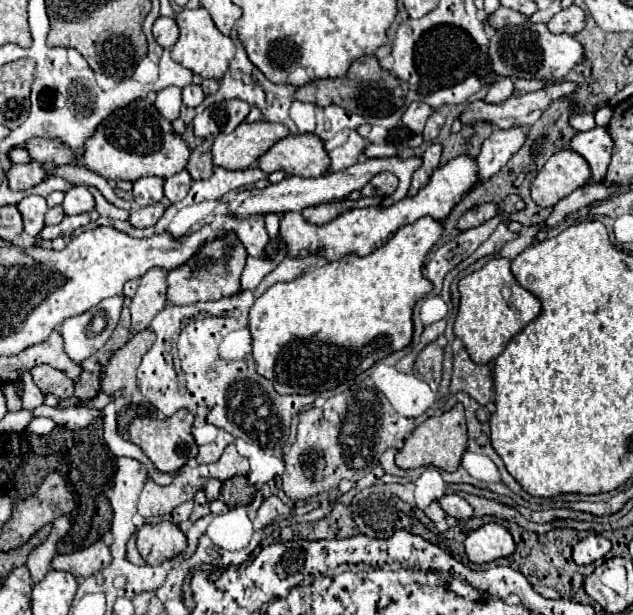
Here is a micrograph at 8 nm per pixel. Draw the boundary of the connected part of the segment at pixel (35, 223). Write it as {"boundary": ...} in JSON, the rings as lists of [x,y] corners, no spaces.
{"boundary":[[[30,194],[22,202],[18,202],[18,210],[24,218],[24,232],[36,236],[44,228],[44,214],[48,210],[46,200],[42,196]]]}

